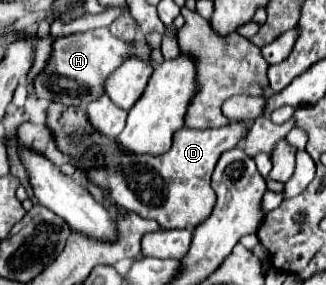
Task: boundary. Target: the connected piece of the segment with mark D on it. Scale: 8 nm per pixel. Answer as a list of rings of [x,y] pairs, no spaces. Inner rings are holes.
[[[50,103],[48,111],[48,129],[56,147],[64,151],[76,163],[84,163],[84,173],[96,187],[110,193],[110,197],[138,213],[140,217],[158,221],[164,229],[184,229],[196,227],[204,221],[214,207],[214,191],[210,187],[210,177],[216,165],[216,159],[236,147],[246,139],[250,131],[248,121],[230,121],[220,129],[190,129],[182,127],[174,135],[172,149],[164,155],[132,155],[116,143],[116,139],[106,139],[88,123],[88,115],[82,107],[64,107],[62,103]]]

